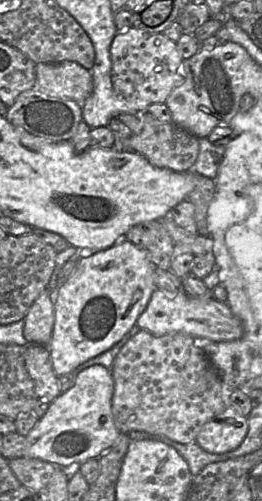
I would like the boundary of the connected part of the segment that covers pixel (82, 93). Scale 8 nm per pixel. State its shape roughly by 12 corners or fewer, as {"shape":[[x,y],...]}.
{"shape":[[72,61],[35,65],[41,92],[83,103],[89,70]]}

